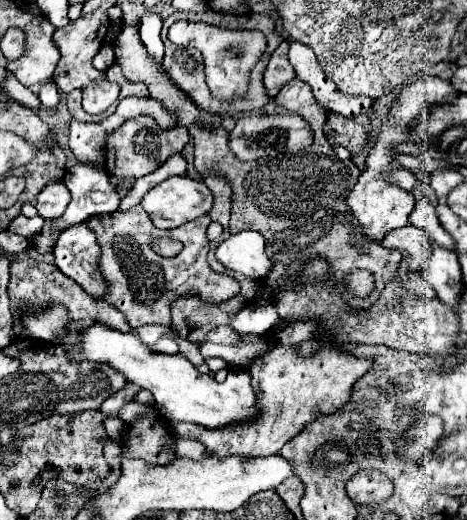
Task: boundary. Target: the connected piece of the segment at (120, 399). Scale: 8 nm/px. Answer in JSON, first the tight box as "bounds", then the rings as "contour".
{"bounds":[100,384,140,416],"contour":[[[126,384],[126,388],[124,390],[120,390],[120,392],[116,392],[116,394],[112,394],[110,398],[106,398],[104,402],[102,402],[102,406],[100,406],[100,410],[106,414],[106,416],[118,416],[118,410],[126,404],[126,402],[130,402],[130,400],[134,400],[134,396],[136,396],[136,392],[138,392],[140,388],[138,386],[134,386],[134,384]]]}

